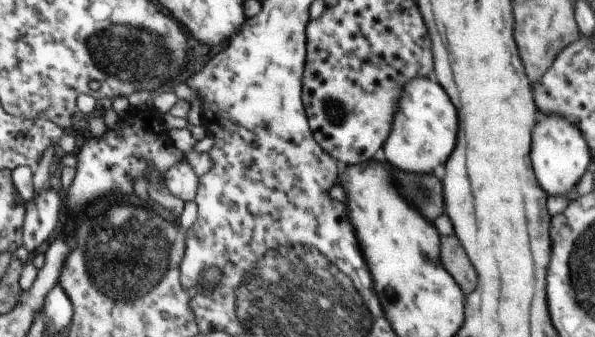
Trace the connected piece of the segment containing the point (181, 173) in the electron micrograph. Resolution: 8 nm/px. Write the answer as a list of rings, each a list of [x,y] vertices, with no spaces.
[[[183,159],[164,172],[164,188],[166,192],[181,198],[184,202],[193,202],[199,184],[198,174],[191,165]]]

